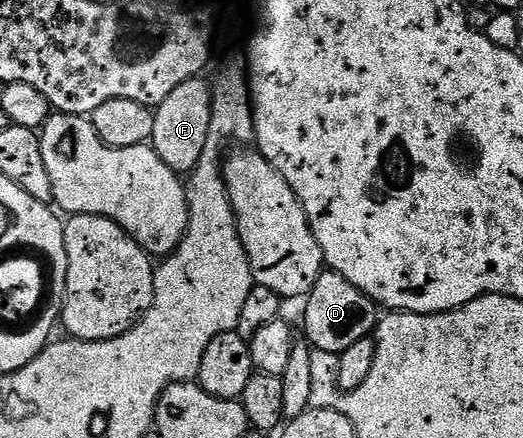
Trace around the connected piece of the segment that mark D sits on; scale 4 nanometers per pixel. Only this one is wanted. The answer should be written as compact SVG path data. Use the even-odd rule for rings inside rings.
M322 271L315 286L304 297L305 336L304 339L318 352L340 354L363 338L373 336L379 319L378 305L363 290L351 286L347 278L338 272Z

